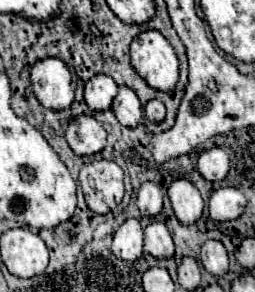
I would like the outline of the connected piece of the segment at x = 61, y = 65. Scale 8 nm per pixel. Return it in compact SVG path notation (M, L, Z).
M56 57L40 59L32 67L30 73L32 81L32 91L38 97L38 101L48 107L48 109L66 109L74 101L74 79L72 73L68 71L66 63Z

